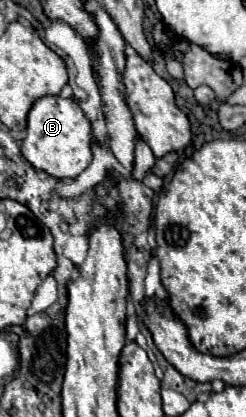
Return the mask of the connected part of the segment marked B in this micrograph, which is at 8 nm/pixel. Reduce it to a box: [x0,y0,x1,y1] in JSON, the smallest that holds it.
[22,96,92,178]

